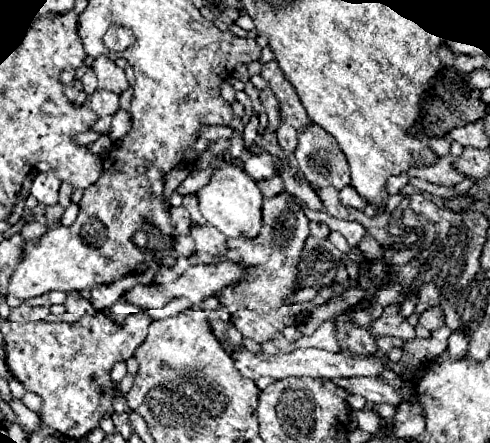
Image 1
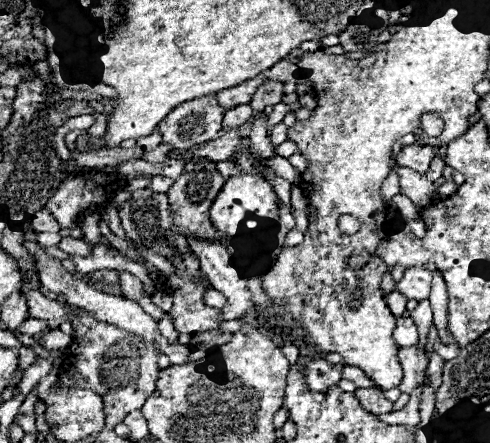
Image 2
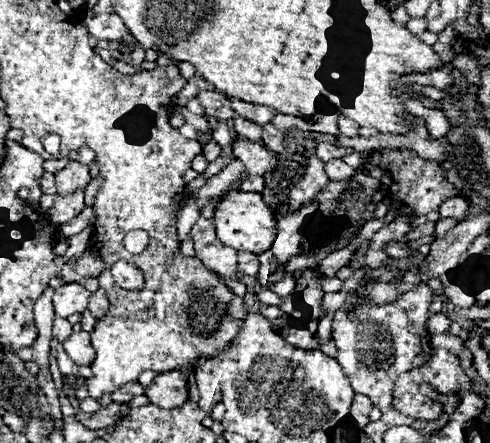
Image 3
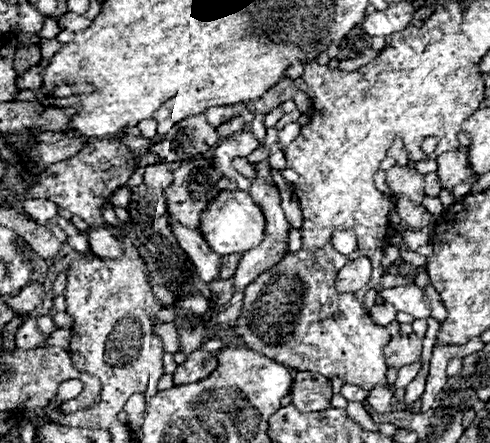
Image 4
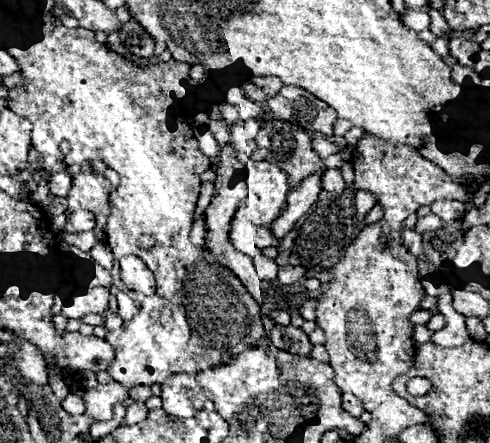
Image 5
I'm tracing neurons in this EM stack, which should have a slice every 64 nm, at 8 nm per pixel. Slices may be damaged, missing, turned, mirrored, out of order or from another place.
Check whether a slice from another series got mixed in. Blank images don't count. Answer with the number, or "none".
none

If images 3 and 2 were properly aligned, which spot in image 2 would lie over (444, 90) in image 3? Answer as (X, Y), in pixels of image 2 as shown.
(51, 105)

